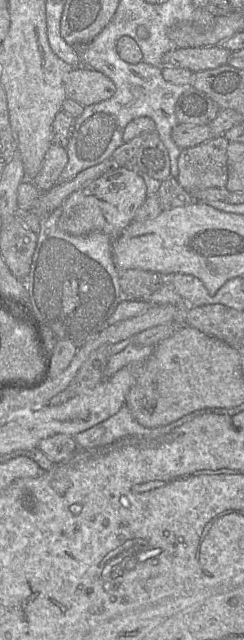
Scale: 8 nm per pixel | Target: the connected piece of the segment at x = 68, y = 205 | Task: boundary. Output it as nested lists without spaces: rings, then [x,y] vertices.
[[[131,166],[110,169],[97,180],[73,192],[64,200],[58,227],[75,236],[101,232],[113,240],[134,220],[137,210],[146,197],[145,181]]]

